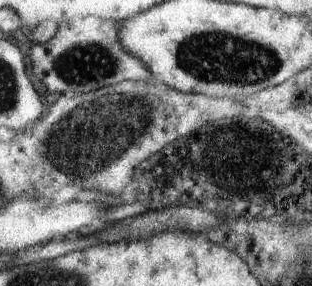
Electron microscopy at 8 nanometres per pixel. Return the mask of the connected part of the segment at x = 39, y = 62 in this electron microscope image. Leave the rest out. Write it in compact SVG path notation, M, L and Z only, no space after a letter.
M82 17L56 23L57 31L47 43L34 43L29 54L32 73L39 79L51 97L63 94L85 94L117 84L125 79L141 81L152 79L145 65L123 53L117 41L118 21L105 21L98 17Z

